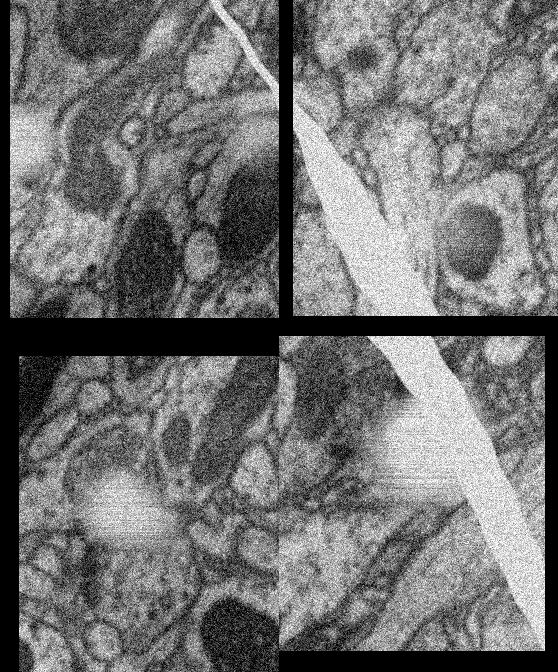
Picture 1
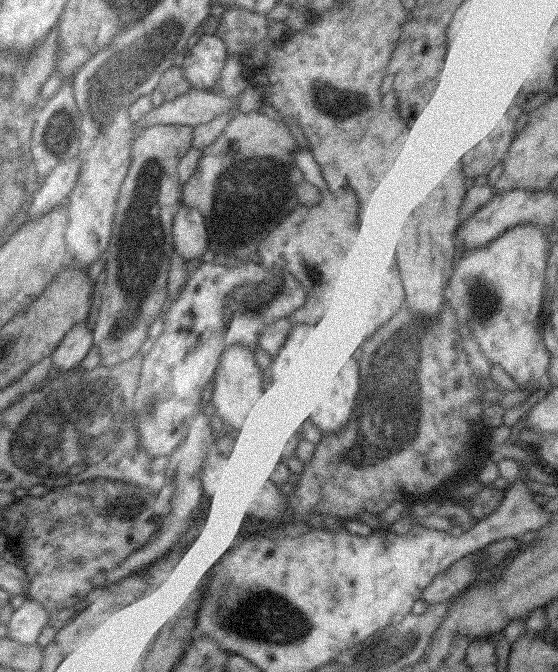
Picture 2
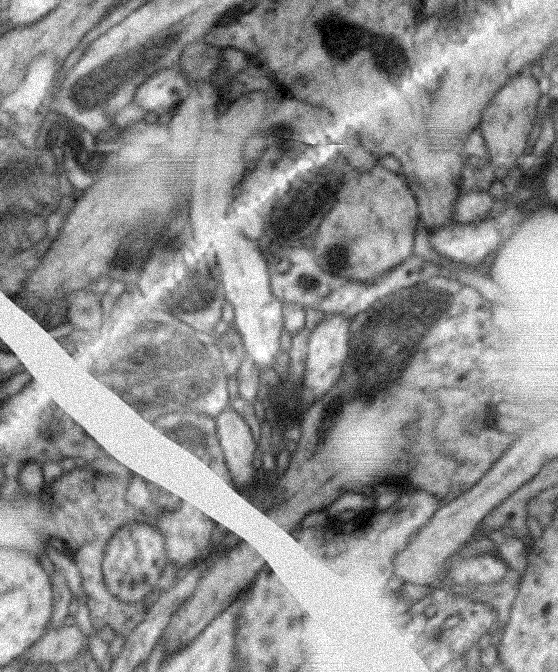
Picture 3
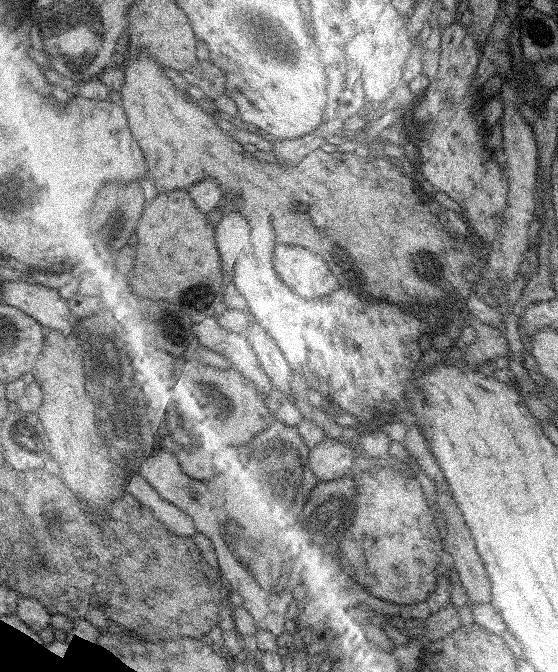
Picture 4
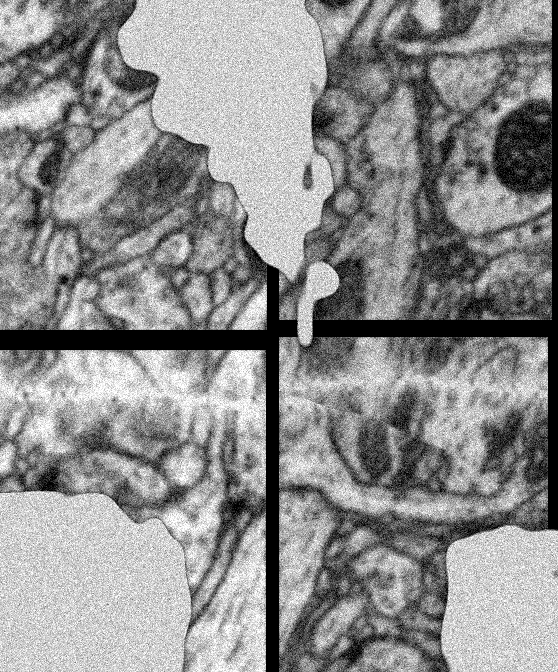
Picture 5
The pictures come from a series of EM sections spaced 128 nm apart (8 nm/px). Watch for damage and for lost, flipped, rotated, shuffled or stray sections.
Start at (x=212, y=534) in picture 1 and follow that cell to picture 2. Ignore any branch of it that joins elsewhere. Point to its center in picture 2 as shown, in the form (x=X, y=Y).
(x=70, y=434)

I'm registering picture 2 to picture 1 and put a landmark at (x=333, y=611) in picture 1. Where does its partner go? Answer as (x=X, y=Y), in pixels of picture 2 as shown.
(x=370, y=637)

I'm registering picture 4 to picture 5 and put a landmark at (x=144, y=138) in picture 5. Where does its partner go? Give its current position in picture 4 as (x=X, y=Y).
(x=67, y=364)

